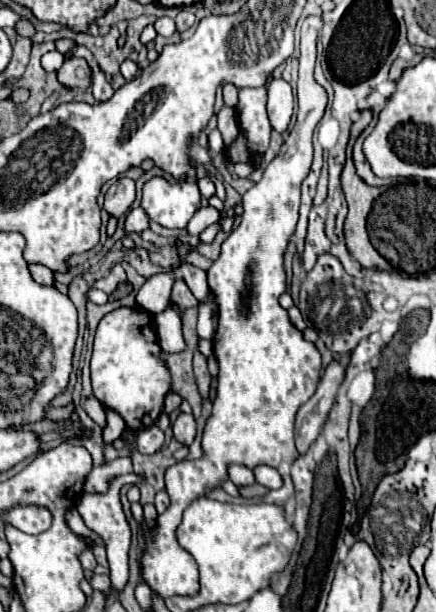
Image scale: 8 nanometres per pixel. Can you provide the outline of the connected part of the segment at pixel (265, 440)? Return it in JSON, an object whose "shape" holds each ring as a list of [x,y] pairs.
{"shape":[[[309,16],[305,18],[301,26],[301,56],[299,56],[299,82],[297,82],[297,100],[299,100],[299,112],[297,112],[297,124],[289,138],[285,140],[281,152],[273,158],[273,162],[267,164],[263,170],[263,178],[243,194],[243,218],[239,228],[231,232],[231,236],[221,246],[221,256],[213,262],[209,276],[209,286],[217,296],[219,304],[219,326],[215,332],[213,348],[219,362],[219,384],[217,384],[217,396],[213,400],[213,414],[207,420],[205,432],[203,432],[203,452],[205,456],[195,462],[177,462],[173,464],[165,474],[167,494],[171,498],[171,506],[159,516],[157,520],[157,534],[151,536],[149,528],[145,526],[147,536],[147,552],[141,558],[143,564],[143,578],[147,584],[161,596],[195,596],[199,588],[199,576],[197,576],[197,564],[193,556],[183,550],[175,538],[175,530],[181,524],[183,510],[203,496],[207,490],[221,486],[223,480],[227,480],[227,466],[229,464],[243,464],[247,468],[255,468],[259,464],[269,464],[277,468],[283,460],[291,464],[299,452],[295,448],[295,434],[293,434],[293,422],[295,412],[303,402],[307,402],[313,392],[317,390],[319,376],[321,376],[321,354],[315,348],[313,342],[307,342],[303,334],[291,324],[287,310],[279,306],[279,296],[287,290],[285,284],[285,270],[283,270],[283,252],[295,232],[295,224],[299,218],[299,198],[301,198],[301,182],[309,174],[311,160],[313,160],[313,144],[311,134],[317,126],[317,122],[323,118],[325,106],[327,106],[327,94],[325,90],[315,82],[313,68],[315,68],[315,42],[317,32],[321,30],[321,18]]]}

